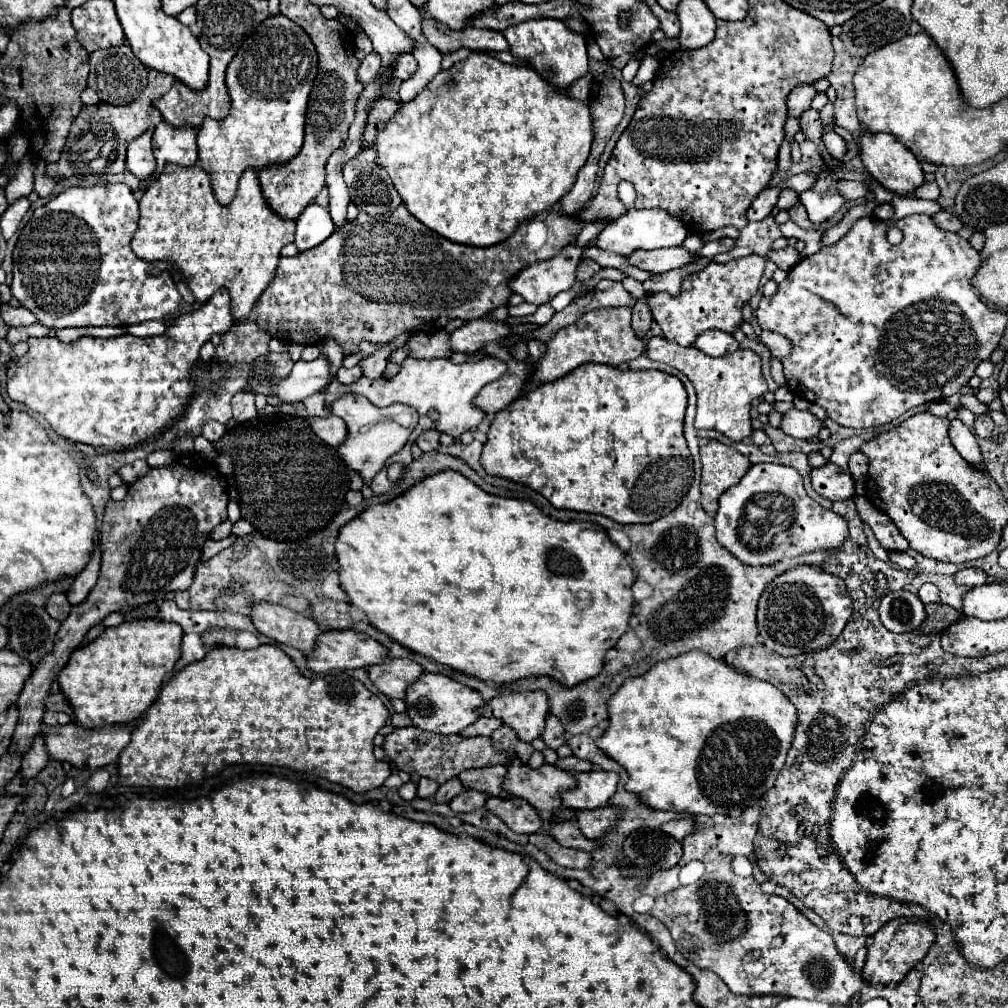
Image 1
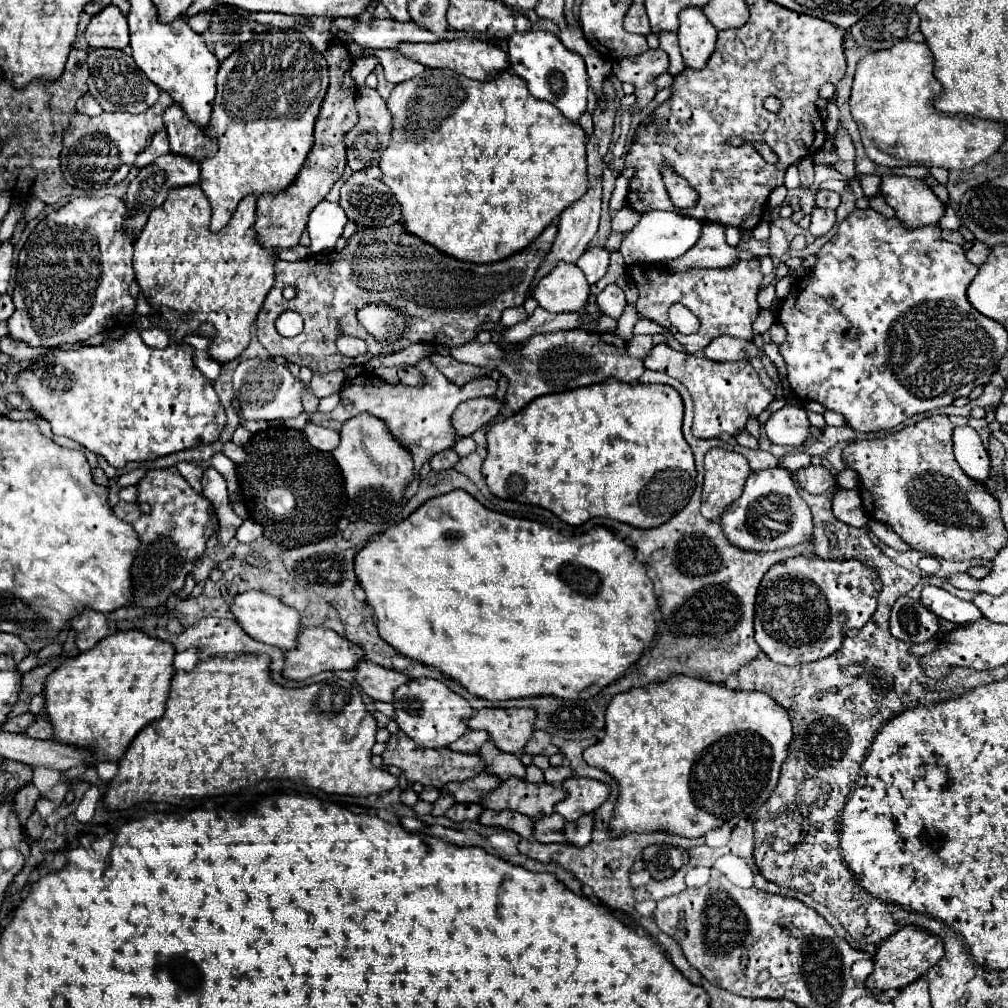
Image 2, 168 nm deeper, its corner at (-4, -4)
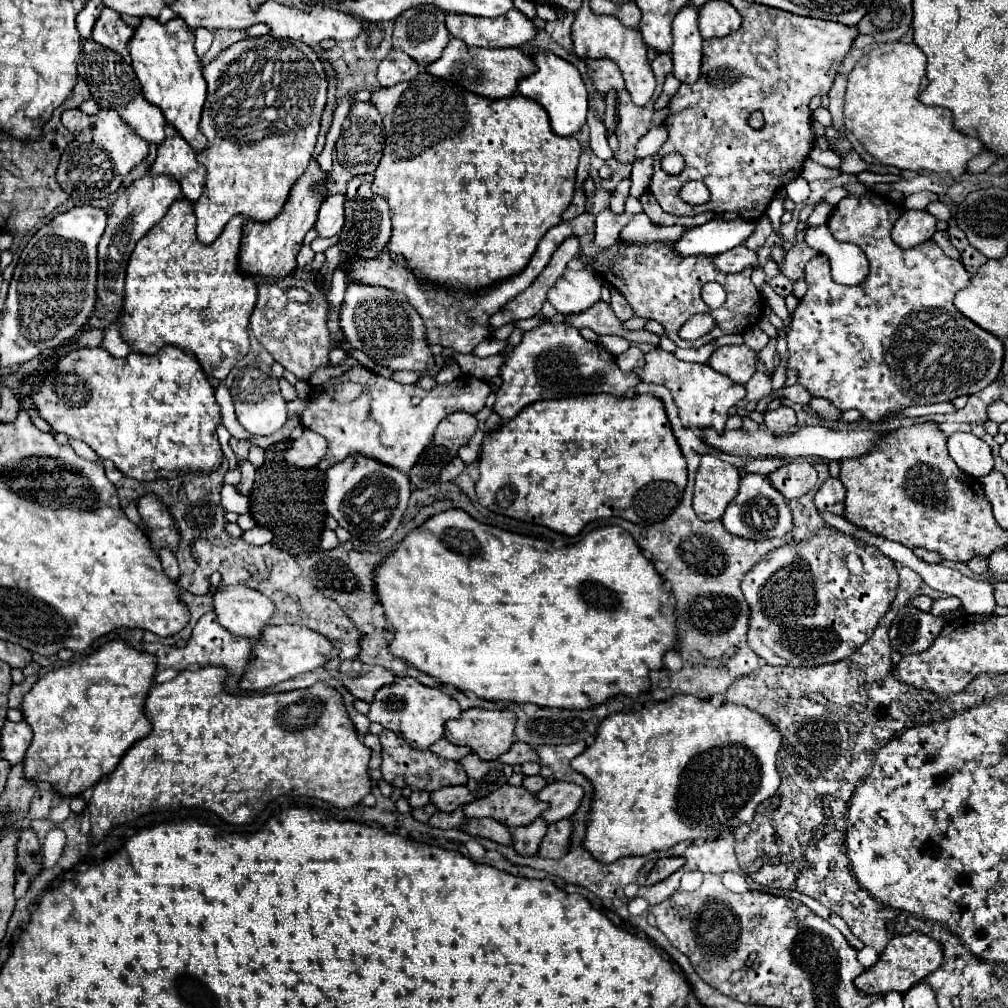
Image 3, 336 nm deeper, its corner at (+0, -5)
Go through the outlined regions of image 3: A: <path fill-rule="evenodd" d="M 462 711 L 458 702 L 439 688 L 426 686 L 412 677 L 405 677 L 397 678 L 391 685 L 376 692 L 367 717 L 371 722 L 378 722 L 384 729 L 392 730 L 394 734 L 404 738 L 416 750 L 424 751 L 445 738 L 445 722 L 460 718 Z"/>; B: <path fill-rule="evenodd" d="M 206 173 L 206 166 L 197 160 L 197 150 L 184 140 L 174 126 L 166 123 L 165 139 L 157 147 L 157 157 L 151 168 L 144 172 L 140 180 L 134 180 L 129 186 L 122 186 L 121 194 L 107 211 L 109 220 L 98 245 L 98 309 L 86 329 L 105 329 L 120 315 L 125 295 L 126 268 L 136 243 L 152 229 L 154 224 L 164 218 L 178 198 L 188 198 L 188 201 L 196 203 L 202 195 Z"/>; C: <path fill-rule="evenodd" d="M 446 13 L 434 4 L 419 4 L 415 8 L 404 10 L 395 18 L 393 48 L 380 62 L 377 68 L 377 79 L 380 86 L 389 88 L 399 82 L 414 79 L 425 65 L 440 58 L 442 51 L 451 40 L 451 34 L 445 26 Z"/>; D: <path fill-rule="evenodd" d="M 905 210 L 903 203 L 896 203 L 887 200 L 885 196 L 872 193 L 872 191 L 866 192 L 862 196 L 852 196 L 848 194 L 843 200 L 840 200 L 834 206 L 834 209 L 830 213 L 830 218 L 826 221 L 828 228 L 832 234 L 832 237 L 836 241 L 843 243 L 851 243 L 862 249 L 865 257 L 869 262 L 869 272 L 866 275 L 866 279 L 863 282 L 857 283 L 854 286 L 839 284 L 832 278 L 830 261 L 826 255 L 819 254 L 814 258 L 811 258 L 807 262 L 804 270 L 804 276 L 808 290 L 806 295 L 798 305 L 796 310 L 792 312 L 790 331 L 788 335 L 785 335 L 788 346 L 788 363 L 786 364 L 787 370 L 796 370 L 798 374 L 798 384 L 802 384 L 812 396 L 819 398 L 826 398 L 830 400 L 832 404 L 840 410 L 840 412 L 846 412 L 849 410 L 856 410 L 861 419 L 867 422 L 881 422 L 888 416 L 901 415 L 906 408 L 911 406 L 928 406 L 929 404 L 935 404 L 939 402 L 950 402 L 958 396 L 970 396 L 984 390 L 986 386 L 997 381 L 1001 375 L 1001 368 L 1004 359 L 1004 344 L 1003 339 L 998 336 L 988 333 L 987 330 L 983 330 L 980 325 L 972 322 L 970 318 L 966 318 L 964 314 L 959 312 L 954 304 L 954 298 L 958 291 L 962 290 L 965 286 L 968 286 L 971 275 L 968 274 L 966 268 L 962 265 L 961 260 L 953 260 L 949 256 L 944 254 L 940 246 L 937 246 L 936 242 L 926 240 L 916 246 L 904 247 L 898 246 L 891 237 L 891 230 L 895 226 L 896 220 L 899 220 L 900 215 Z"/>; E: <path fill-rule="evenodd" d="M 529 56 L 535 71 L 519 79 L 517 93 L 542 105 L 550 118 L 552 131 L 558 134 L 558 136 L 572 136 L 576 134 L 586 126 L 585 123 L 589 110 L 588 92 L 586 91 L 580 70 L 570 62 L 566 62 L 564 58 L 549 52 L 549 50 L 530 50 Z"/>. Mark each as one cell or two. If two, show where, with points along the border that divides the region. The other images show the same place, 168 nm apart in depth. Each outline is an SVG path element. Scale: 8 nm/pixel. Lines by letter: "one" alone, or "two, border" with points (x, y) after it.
A: one
B: two, border (150, 168), (153, 174), (167, 173), (171, 175), (178, 182), (182, 196)
C: two, border (393, 48), (401, 49), (407, 53), (422, 69)
D: one
E: one

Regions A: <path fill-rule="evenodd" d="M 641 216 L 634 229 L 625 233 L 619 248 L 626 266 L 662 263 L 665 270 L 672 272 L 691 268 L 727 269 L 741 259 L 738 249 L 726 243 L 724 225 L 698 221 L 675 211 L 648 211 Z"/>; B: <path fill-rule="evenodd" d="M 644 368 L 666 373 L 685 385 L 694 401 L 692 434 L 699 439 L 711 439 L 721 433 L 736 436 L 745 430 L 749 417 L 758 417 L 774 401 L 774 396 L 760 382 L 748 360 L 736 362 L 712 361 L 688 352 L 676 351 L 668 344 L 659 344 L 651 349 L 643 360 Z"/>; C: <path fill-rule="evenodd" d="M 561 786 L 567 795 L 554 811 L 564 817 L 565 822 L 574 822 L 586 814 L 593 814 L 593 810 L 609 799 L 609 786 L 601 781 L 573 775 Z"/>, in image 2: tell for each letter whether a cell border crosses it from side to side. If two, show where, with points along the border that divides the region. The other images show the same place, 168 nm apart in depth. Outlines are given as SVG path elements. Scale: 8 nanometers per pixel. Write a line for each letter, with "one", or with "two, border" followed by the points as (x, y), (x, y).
A: two, border (703, 222), (699, 239), (681, 256), (662, 263)
B: one
C: one

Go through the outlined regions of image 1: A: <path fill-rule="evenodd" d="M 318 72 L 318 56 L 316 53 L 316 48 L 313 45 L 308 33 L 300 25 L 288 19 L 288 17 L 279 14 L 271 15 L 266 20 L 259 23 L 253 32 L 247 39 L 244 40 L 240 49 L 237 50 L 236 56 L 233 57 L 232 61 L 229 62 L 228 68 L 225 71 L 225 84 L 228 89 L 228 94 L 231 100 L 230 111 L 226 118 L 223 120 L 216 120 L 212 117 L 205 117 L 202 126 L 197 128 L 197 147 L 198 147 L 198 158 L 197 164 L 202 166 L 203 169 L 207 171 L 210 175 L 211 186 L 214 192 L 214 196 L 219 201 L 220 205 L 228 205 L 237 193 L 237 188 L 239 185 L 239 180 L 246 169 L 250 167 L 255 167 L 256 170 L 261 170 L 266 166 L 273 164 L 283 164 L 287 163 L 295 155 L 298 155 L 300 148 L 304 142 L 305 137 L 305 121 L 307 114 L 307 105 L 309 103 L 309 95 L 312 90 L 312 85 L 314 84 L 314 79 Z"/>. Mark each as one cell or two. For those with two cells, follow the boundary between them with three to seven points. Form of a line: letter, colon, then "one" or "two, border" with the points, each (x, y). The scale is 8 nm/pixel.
A: one

